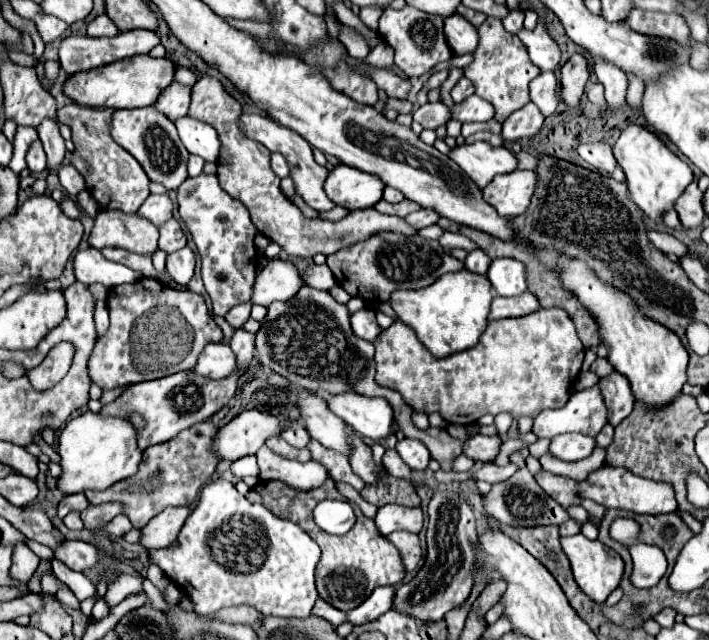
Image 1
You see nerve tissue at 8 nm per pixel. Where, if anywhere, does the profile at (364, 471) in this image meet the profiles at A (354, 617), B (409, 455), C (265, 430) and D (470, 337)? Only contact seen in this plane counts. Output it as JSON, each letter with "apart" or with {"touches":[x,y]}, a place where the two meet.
{"A":"apart","B":"apart","C":"apart","D":"apart"}

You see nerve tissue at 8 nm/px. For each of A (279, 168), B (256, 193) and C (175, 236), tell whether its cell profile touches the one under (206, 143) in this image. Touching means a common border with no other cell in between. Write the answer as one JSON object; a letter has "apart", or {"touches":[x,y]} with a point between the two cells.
{"A":"apart","B":{"touches":[213,128]},"C":"apart"}

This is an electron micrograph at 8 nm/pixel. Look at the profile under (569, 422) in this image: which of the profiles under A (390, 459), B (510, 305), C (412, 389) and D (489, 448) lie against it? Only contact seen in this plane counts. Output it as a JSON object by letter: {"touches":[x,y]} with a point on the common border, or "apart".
{"A":"apart","B":"apart","C":{"touches":[553,408]},"D":"apart"}

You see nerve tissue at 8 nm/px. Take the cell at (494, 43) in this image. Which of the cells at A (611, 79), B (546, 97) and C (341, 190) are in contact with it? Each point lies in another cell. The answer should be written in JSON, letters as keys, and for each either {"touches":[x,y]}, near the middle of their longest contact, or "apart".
{"A":"apart","B":{"touches":[530,84]},"C":"apart"}

